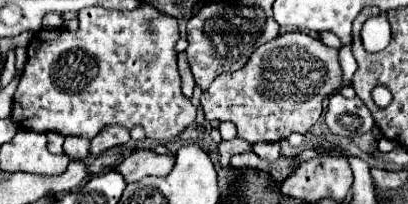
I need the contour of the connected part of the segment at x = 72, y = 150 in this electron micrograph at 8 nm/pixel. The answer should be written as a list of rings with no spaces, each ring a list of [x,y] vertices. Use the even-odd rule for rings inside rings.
[[[75,135],[67,137],[63,143],[63,149],[71,159],[81,161],[89,155],[89,139],[87,137],[75,137]]]

